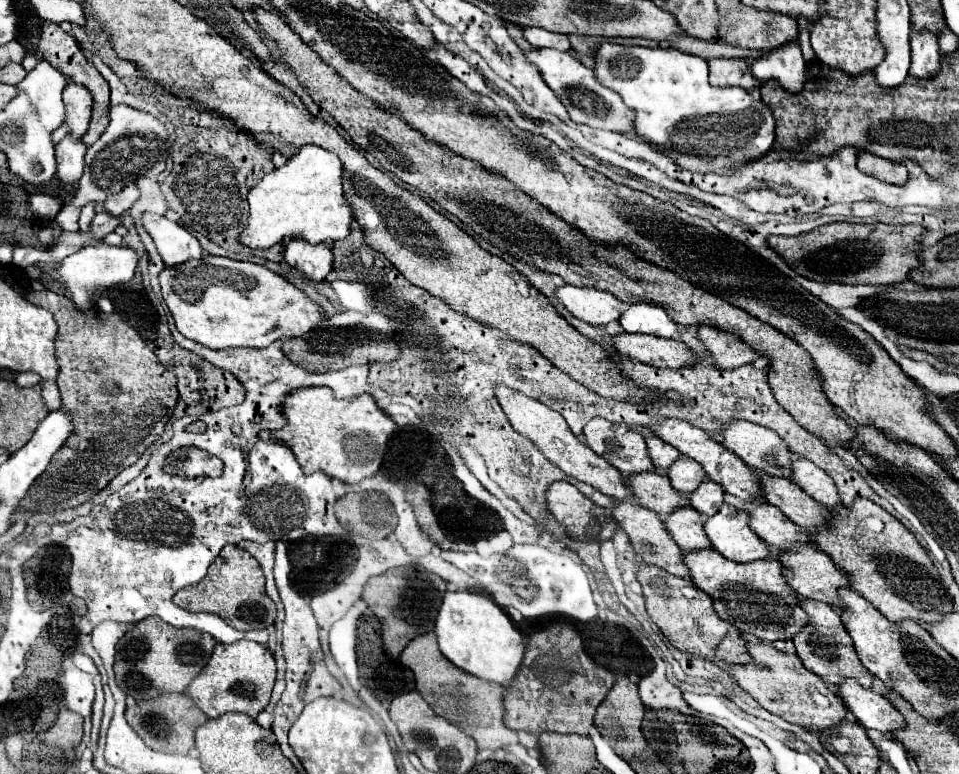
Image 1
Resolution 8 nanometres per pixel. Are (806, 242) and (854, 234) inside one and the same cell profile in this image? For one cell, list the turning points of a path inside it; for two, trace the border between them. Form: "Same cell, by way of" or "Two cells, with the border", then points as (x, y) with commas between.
Same cell, by way of (830, 231)

